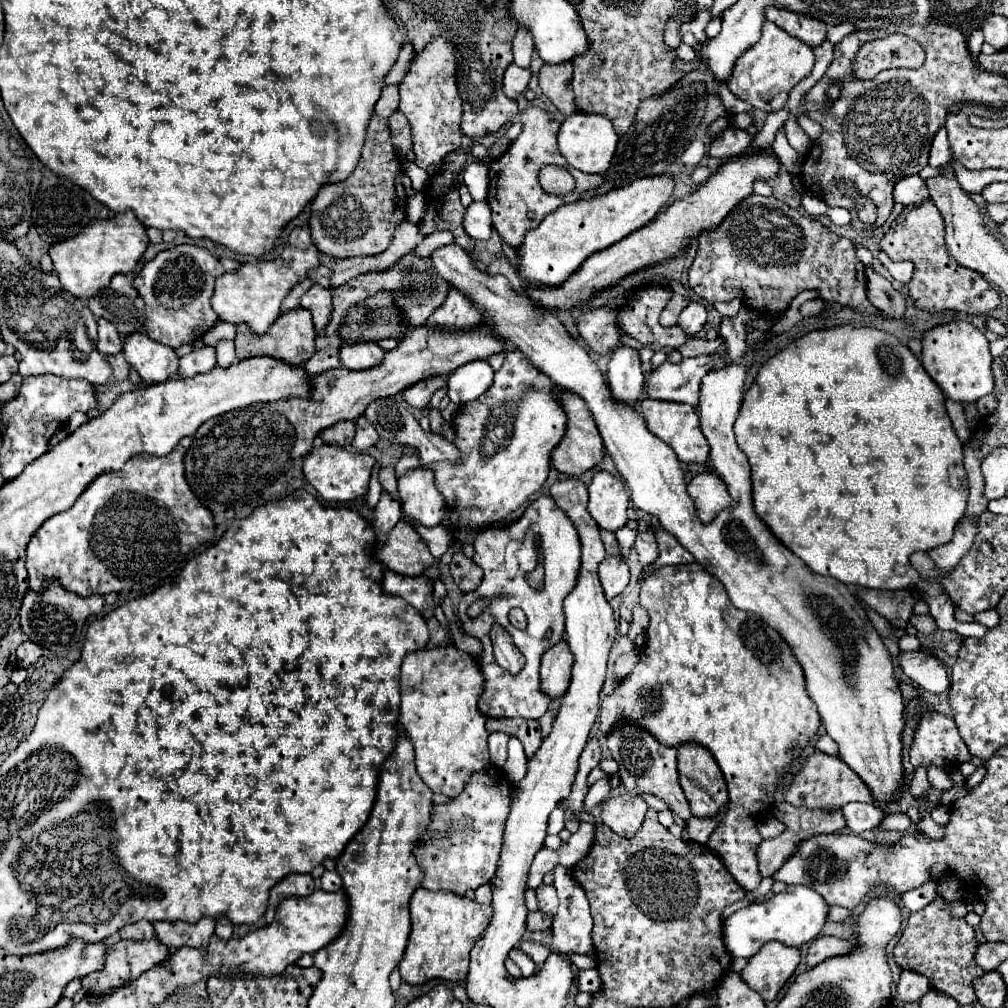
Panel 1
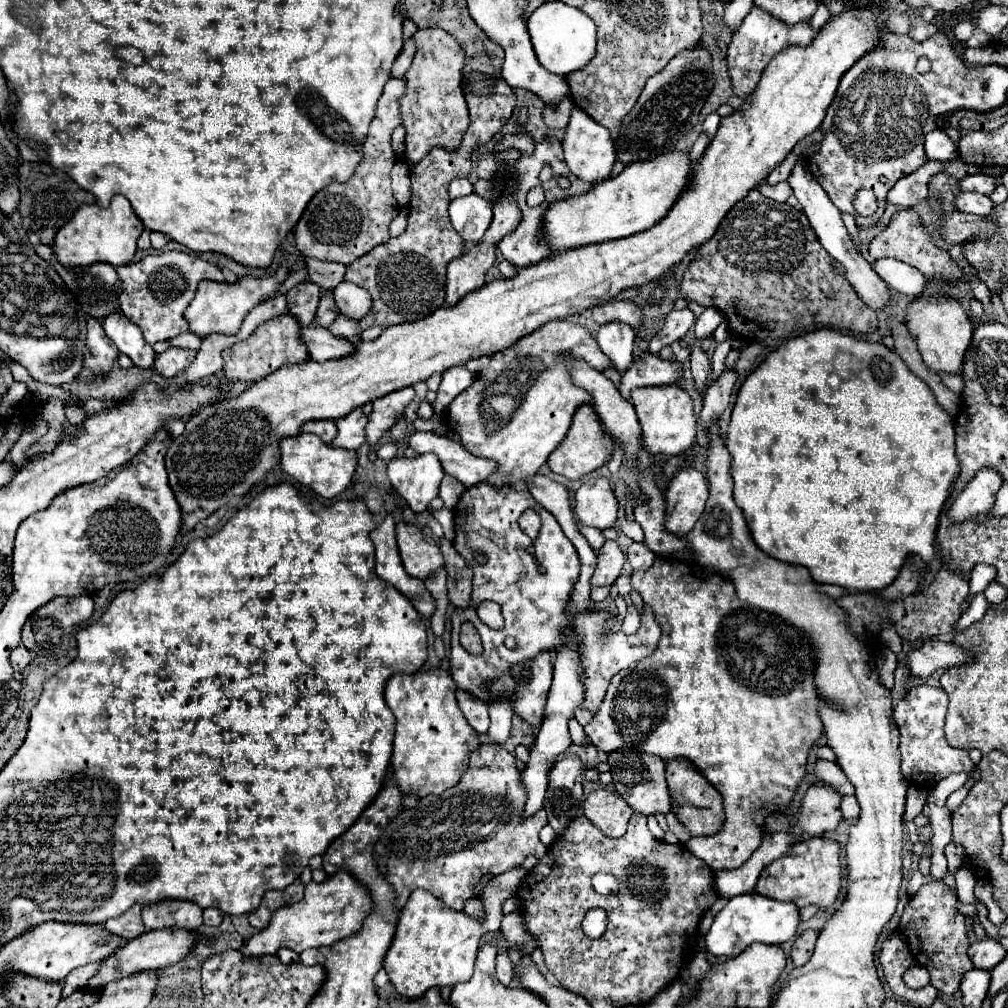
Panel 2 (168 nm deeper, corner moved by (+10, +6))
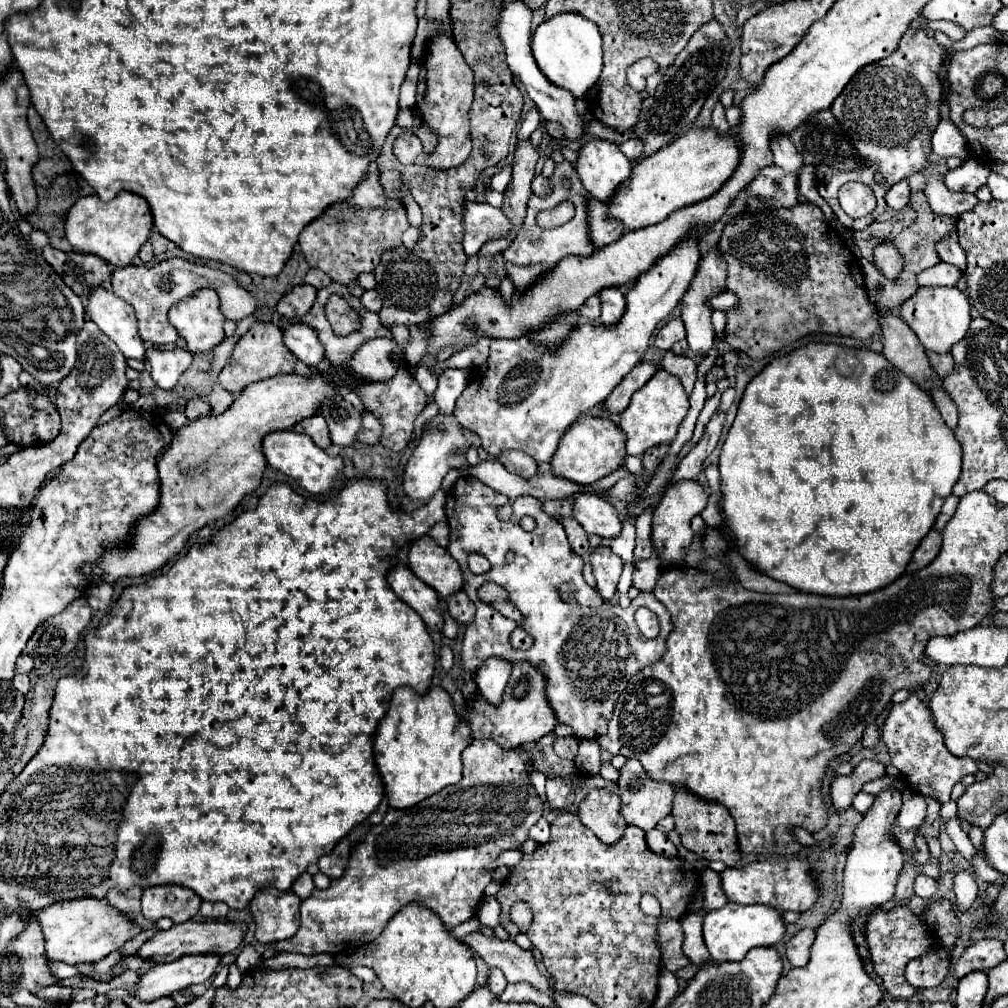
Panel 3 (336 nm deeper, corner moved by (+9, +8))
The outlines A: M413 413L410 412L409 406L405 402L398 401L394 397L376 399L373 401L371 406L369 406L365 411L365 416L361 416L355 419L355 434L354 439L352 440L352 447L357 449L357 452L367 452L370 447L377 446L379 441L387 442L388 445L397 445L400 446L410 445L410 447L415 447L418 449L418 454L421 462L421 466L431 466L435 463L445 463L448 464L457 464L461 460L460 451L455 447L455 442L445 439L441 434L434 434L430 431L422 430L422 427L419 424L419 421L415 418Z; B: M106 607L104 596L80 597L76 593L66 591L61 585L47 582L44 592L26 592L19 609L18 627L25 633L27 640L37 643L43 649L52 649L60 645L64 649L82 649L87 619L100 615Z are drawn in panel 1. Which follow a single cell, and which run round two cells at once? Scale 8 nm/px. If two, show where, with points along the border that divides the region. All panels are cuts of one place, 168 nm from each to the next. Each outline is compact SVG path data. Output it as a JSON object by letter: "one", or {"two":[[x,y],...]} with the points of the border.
{"A":{"two":[[365,415],[374,428],[381,440]]},"B":"one"}

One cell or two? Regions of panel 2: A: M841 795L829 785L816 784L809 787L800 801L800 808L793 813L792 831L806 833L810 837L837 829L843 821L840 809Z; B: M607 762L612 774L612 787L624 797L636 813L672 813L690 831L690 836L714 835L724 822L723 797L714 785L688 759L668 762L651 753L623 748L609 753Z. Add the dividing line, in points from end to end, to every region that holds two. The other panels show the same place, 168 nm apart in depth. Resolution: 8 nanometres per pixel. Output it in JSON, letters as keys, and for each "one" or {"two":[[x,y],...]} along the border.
{"A":"one","B":{"two":[[666,762],[664,775],[670,795],[671,809]]}}

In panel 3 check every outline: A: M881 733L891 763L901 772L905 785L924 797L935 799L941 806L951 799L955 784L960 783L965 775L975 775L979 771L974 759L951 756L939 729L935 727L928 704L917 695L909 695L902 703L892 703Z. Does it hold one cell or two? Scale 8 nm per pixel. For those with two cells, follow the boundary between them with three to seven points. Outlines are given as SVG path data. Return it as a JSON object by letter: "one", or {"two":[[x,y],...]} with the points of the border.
{"A":"one"}

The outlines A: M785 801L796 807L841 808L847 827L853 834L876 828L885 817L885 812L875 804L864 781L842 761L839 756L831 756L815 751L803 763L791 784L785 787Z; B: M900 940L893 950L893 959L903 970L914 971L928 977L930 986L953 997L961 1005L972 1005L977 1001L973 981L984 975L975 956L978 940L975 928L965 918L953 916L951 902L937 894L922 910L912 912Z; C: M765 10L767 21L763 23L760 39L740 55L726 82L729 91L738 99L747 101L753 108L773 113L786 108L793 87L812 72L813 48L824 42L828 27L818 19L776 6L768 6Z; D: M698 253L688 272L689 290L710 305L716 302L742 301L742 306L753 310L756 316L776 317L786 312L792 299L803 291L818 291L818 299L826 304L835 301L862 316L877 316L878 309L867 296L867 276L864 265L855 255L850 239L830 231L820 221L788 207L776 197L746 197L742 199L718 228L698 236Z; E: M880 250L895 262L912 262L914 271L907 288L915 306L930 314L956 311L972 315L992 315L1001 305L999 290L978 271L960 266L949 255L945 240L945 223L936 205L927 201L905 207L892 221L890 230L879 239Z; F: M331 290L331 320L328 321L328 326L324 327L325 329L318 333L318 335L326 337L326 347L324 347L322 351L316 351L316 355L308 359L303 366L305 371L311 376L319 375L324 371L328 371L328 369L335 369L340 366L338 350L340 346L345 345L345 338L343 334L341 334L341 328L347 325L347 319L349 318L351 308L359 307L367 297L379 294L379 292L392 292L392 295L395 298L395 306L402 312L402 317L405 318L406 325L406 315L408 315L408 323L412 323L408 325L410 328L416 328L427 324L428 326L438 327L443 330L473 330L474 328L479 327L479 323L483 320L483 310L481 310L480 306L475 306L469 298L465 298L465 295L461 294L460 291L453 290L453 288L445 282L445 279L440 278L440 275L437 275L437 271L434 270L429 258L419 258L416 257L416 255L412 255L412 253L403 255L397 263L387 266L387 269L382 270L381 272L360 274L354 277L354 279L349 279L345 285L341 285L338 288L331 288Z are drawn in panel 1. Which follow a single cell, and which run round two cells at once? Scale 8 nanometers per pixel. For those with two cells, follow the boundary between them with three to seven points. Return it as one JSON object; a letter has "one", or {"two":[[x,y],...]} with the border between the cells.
{"A":{"two":[[872,804],[869,802],[852,801],[840,807]]},"B":"one","C":{"two":[[767,20],[770,20],[813,47]]},"D":"one","E":"one","F":{"two":[[450,287],[441,305],[428,316],[427,323]]}}

